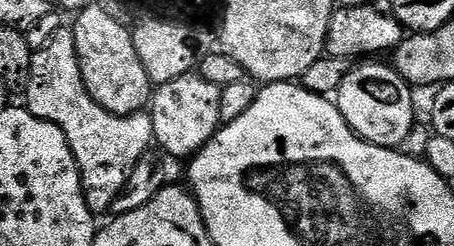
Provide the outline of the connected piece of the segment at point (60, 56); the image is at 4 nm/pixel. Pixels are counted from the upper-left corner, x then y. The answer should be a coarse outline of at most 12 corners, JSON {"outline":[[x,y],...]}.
{"outline":[[73,27],[35,51],[24,106],[68,138],[110,212],[154,144],[149,115],[92,98]]}

